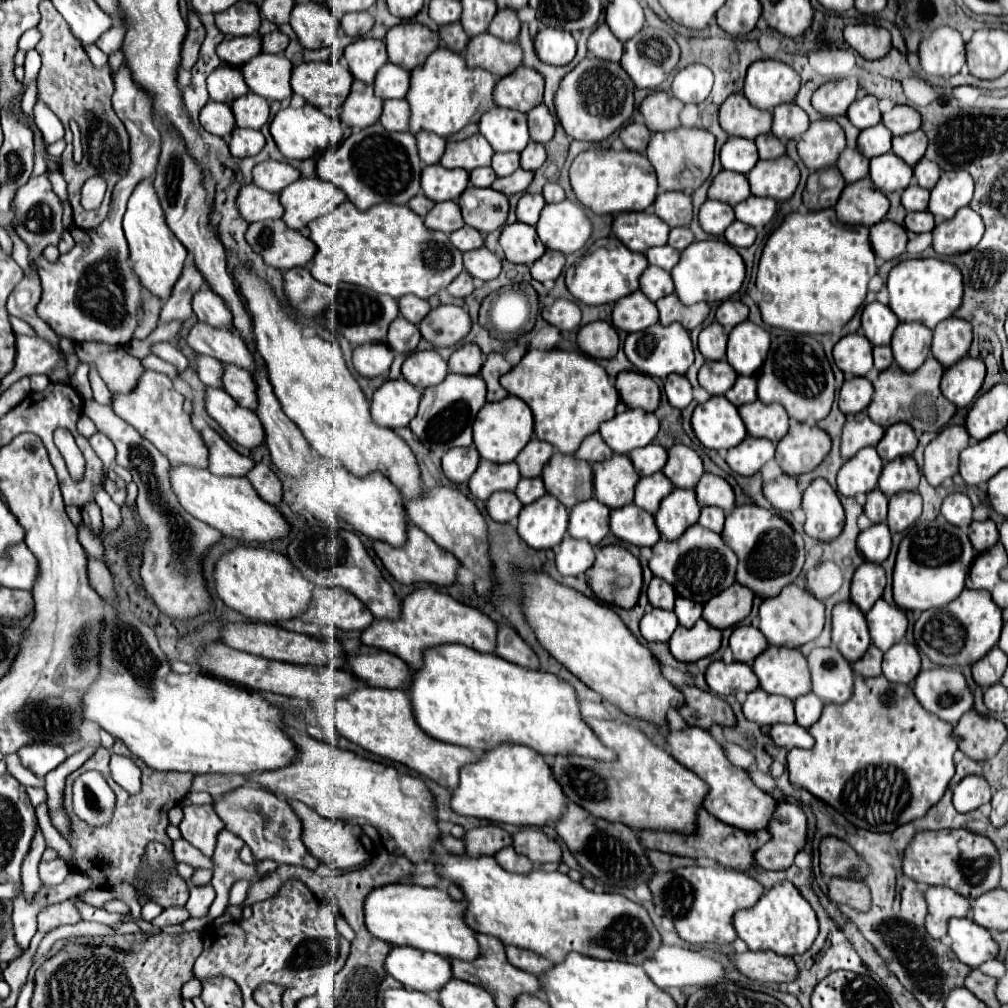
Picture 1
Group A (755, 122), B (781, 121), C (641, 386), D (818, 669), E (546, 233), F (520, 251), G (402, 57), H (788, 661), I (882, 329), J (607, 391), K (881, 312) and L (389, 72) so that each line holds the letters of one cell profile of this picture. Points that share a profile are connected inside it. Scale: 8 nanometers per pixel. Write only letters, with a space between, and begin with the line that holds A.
A
B
C
D
E
F
G
H
I K
J
L

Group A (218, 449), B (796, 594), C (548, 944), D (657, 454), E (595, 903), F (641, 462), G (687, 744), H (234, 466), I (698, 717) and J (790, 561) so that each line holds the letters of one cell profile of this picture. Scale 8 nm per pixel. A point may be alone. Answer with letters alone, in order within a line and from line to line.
A H
B
C E
D F
G
I
J

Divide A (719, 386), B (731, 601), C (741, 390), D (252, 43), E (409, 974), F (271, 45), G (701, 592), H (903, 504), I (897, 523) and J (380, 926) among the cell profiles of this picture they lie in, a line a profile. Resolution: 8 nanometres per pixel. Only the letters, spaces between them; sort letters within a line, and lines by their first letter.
A
B
C
D
E
F
G
H I
J

